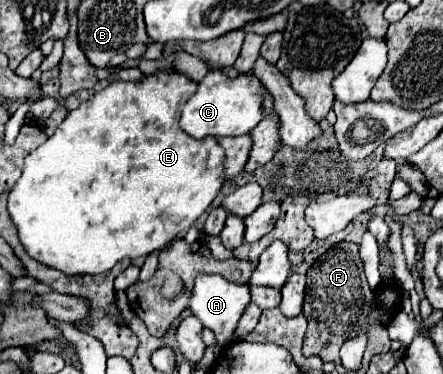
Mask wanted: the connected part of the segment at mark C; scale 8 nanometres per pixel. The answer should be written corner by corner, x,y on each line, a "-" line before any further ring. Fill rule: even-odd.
209,71
203,81
199,81
197,93
187,101
181,111
181,129
195,139
213,135
213,137
227,137
227,135
247,135
257,123
263,119
263,99
267,95
267,87
255,75
237,75
227,77
221,71

